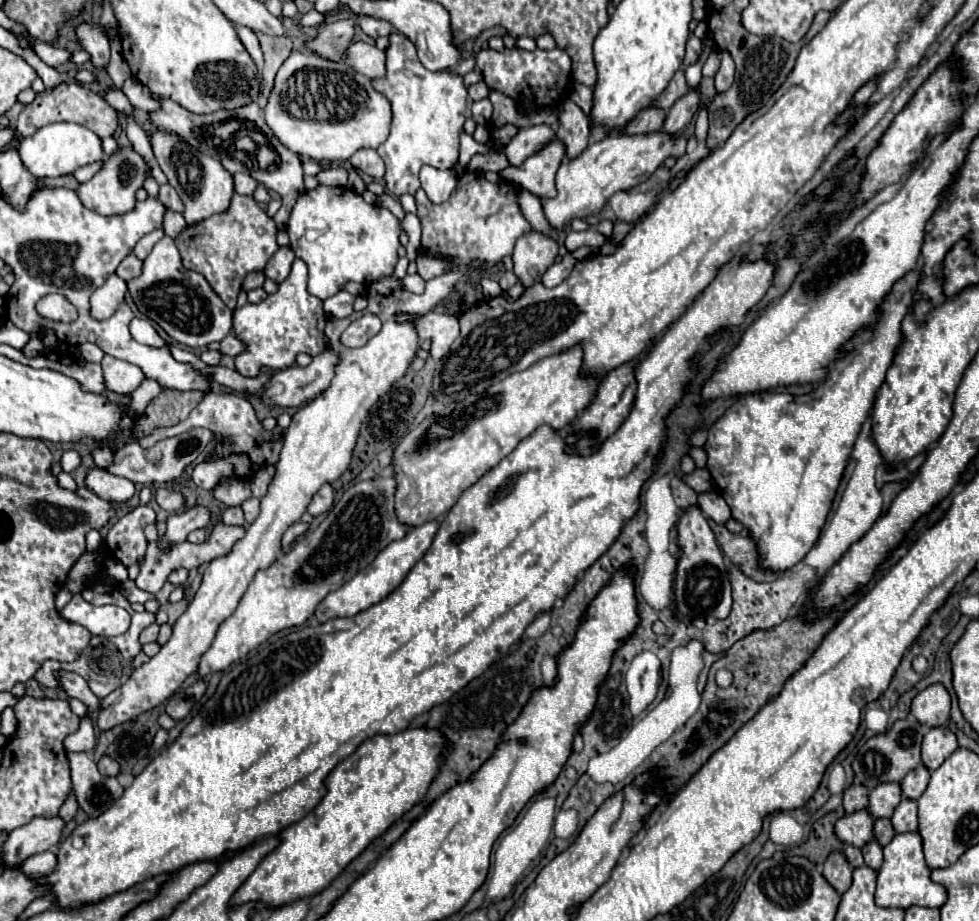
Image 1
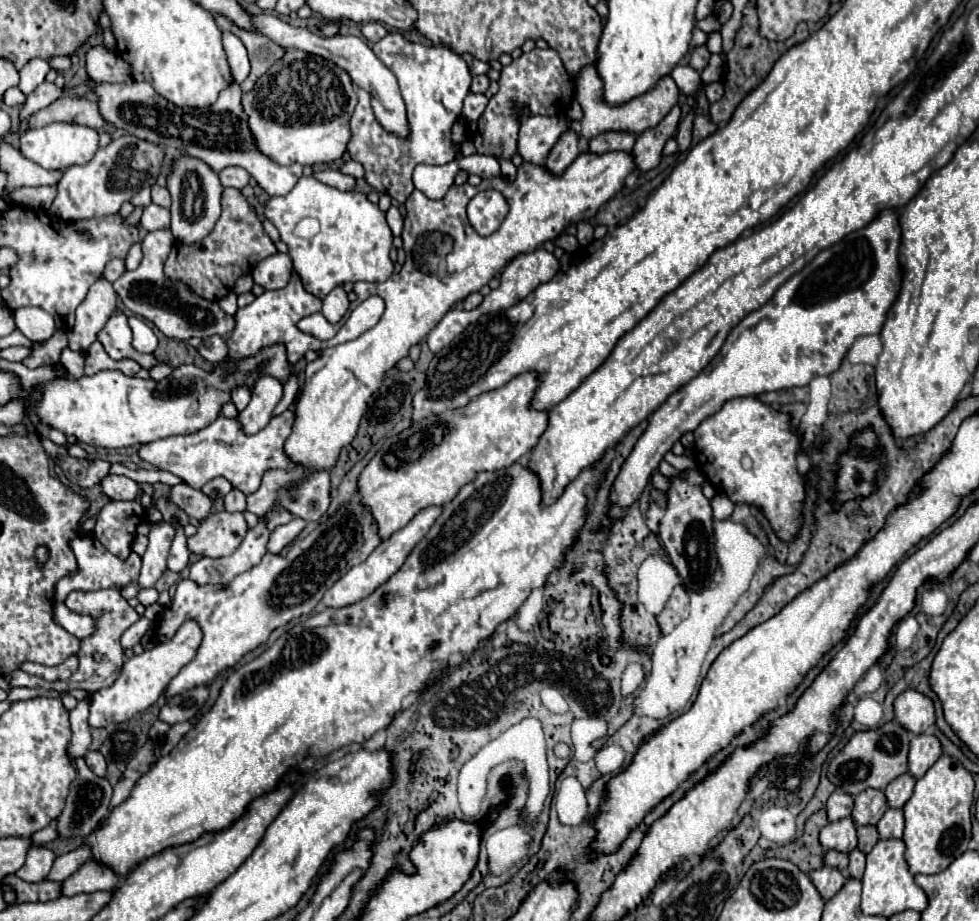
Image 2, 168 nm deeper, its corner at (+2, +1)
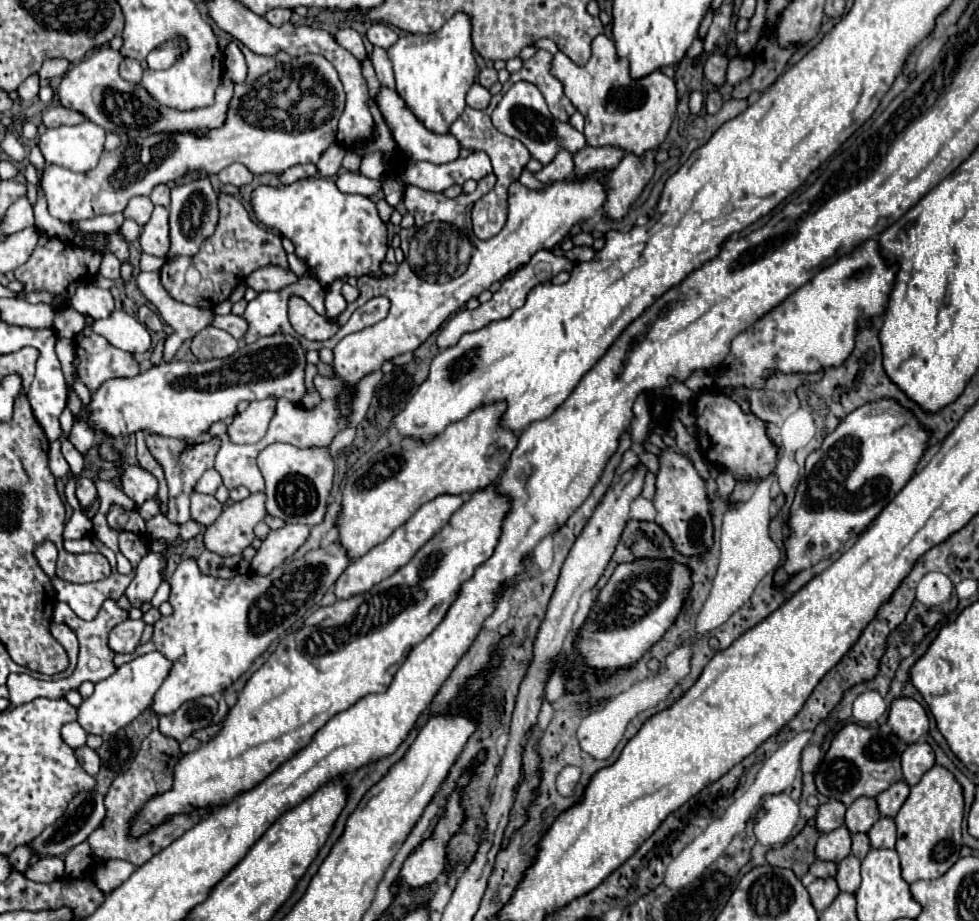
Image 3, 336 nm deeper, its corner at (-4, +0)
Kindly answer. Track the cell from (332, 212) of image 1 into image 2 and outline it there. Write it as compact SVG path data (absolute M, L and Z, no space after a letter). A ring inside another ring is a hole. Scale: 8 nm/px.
M302 177L288 195L270 197L264 205L264 215L276 225L280 239L288 245L288 255L304 289L320 299L324 299L332 287L346 281L380 283L394 271L388 257L392 249L392 231L386 223L386 215L358 191L338 191L320 183L316 177ZM302 219L316 219L320 231L310 239L296 237L294 227Z

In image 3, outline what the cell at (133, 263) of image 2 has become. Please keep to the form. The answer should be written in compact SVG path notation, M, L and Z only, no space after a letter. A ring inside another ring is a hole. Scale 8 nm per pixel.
M142 254L142 258L140 258L140 268L146 270L146 272L158 272L164 262L166 262L166 260L162 260L162 258L156 258L156 256L150 256L150 254Z

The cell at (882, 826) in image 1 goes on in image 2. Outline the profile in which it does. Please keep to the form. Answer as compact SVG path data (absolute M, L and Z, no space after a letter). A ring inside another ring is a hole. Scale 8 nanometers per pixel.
M866 825L866 827L858 827L858 849L868 853L878 841L878 835L876 835L876 827L872 825Z

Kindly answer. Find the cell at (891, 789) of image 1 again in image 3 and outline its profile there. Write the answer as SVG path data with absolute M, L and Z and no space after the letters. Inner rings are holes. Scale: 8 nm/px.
M858 798L854 804L848 806L848 812L846 812L846 826L852 834L856 832L868 832L880 818L880 812L878 812L878 802L876 798Z

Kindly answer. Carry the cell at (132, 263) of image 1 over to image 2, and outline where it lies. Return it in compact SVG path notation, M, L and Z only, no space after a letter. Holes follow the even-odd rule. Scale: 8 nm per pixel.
M110 259L104 273L102 273L102 277L108 279L108 281L116 281L124 271L126 271L126 267L124 267L122 259Z

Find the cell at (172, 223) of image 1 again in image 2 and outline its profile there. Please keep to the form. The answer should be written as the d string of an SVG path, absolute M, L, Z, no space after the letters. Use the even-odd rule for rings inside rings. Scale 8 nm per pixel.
M150 203L142 217L140 217L140 225L146 229L146 231L156 231L156 229L168 229L168 209L156 205L156 203Z

